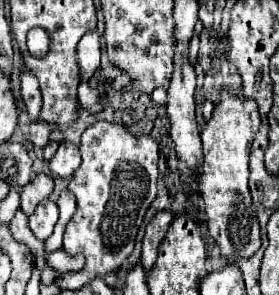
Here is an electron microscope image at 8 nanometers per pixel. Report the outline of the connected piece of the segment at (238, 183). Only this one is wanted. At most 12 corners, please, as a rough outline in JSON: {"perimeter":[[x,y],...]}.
{"perimeter":[[222,92],[202,130],[208,230],[234,264],[260,248],[248,176],[256,102]]}

